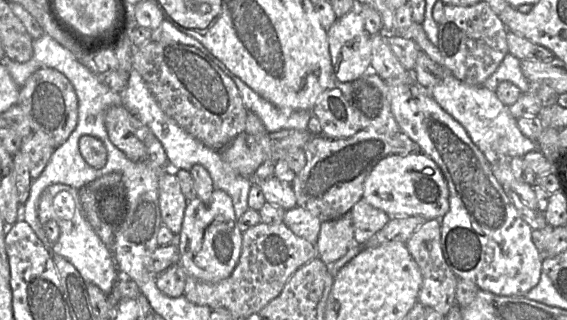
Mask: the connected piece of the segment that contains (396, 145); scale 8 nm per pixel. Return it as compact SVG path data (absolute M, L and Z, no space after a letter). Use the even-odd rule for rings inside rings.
M361 129L350 138L330 139L315 135L304 147L305 167L291 185L297 206L308 210L321 222L338 219L349 213L363 197L364 182L374 166L390 155L421 152L419 145L402 131L394 135Z

